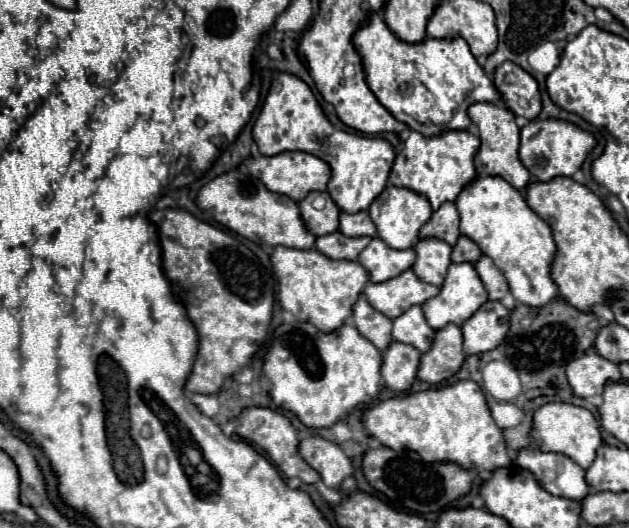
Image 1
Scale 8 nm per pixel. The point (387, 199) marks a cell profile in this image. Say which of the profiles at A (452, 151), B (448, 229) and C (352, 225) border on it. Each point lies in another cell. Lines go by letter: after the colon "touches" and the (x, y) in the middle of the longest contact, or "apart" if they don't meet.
A: touches (414, 191)
B: touches (424, 223)
C: touches (373, 222)

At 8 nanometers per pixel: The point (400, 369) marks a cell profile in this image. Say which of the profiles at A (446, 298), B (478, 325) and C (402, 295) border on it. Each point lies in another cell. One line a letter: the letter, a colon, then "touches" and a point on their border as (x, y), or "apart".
A: apart
B: apart
C: apart

